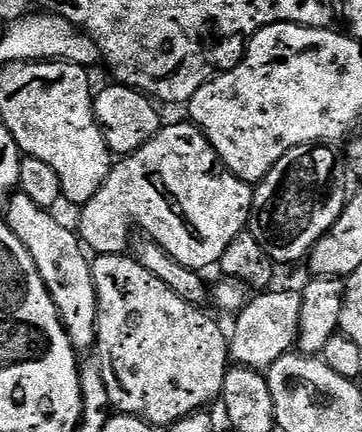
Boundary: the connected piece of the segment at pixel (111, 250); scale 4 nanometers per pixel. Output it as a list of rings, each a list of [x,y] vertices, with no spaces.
[[[184,120],[172,126],[164,125],[144,146],[132,154],[120,157],[112,165],[109,176],[101,188],[78,211],[79,226],[77,233],[86,249],[101,254],[127,254],[127,241],[131,238],[131,229],[140,226],[146,237],[161,244],[177,264],[193,268],[200,272],[218,267],[225,248],[233,244],[235,237],[248,229],[253,201],[253,186],[242,182],[217,156],[213,144],[198,130],[194,122]]]

